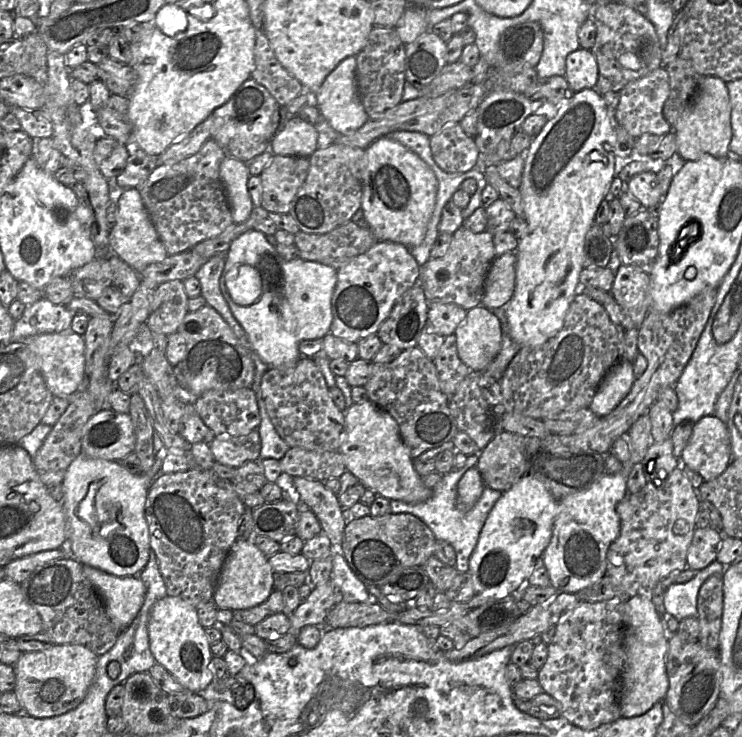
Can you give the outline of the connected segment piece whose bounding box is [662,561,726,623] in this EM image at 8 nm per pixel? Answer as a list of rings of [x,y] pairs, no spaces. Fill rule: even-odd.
[[[714,561],[706,568],[700,570],[695,577],[686,583],[671,584],[663,594],[663,603],[667,613],[662,620],[667,623],[670,616],[677,620],[688,617],[697,617],[697,596],[700,587],[706,579],[715,574],[722,574],[725,566]]]

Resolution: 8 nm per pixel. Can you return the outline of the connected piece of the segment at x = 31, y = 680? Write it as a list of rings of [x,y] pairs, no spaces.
[[[46,644],[40,650],[23,652],[13,665],[14,692],[22,712],[32,718],[52,718],[74,710],[84,700],[95,676],[98,656],[80,644]]]

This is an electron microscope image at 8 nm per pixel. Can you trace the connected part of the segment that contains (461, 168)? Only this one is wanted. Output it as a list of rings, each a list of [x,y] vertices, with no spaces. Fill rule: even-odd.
[[[459,123],[430,136],[430,147],[433,160],[447,173],[467,172],[480,163],[474,138],[468,136]]]

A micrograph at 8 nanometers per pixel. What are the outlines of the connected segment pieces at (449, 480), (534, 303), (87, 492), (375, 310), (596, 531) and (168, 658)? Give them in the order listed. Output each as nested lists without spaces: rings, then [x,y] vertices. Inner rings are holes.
[[[469,455],[462,468],[455,468],[443,475],[439,482],[432,487],[432,496],[424,502],[406,503],[399,500],[391,500],[392,513],[405,512],[418,517],[431,529],[437,540],[446,541],[453,546],[456,552],[456,564],[454,567],[458,573],[468,572],[470,557],[477,545],[483,525],[489,512],[502,495],[501,491],[485,486],[480,498],[470,510],[462,511],[457,507],[457,484],[463,474],[474,467],[477,461],[478,455]]]
[[[583,89],[558,104],[556,115],[533,138],[524,154],[519,192],[526,231],[515,252],[515,290],[506,310],[507,334],[520,347],[539,347],[555,336],[563,327],[570,303],[580,293],[579,276],[584,269],[585,237],[595,224],[596,211],[621,164],[613,152],[613,146],[612,113],[595,89]]]
[[[80,454],[68,467],[61,483],[62,506],[67,526],[71,557],[106,573],[125,577],[139,575],[149,559],[150,535],[145,518],[145,503],[152,480],[145,474],[132,473],[119,461],[89,458]]]
[[[378,241],[367,252],[337,270],[337,284],[331,299],[333,321],[330,334],[350,342],[377,334],[395,302],[420,276],[420,266],[410,249],[400,243]]]
[[[648,414],[640,416],[625,437],[629,443],[629,459],[613,474],[602,474],[587,489],[558,500],[551,540],[542,554],[550,585],[558,592],[576,594],[592,586],[606,575],[607,552],[620,535],[617,506],[627,491],[627,478],[634,465],[642,462],[651,442],[651,423]]]
[[[165,596],[151,608],[148,621],[149,647],[156,660],[187,690],[200,693],[215,679],[210,670],[210,643],[198,620],[197,608],[176,596]]]

